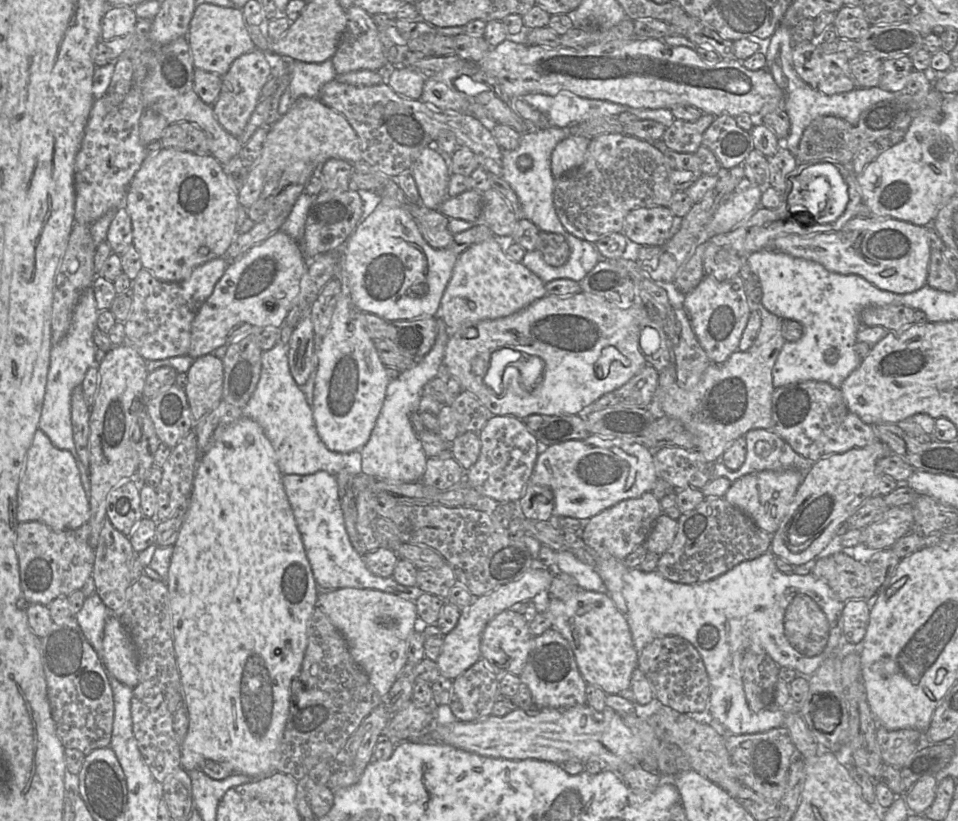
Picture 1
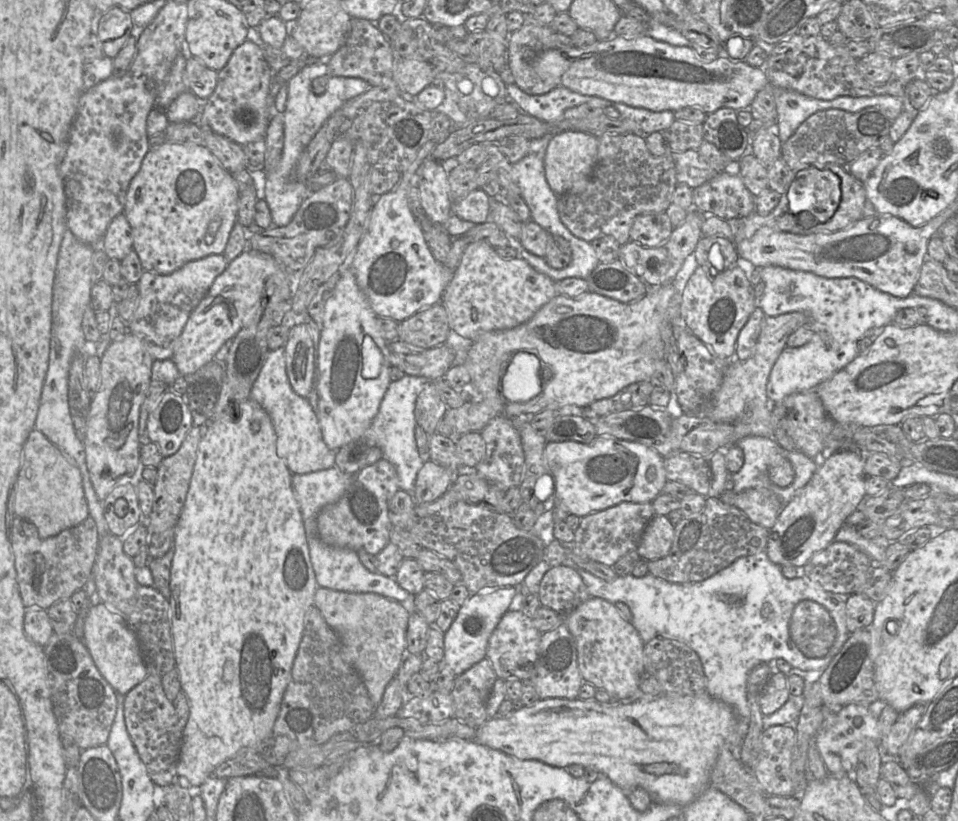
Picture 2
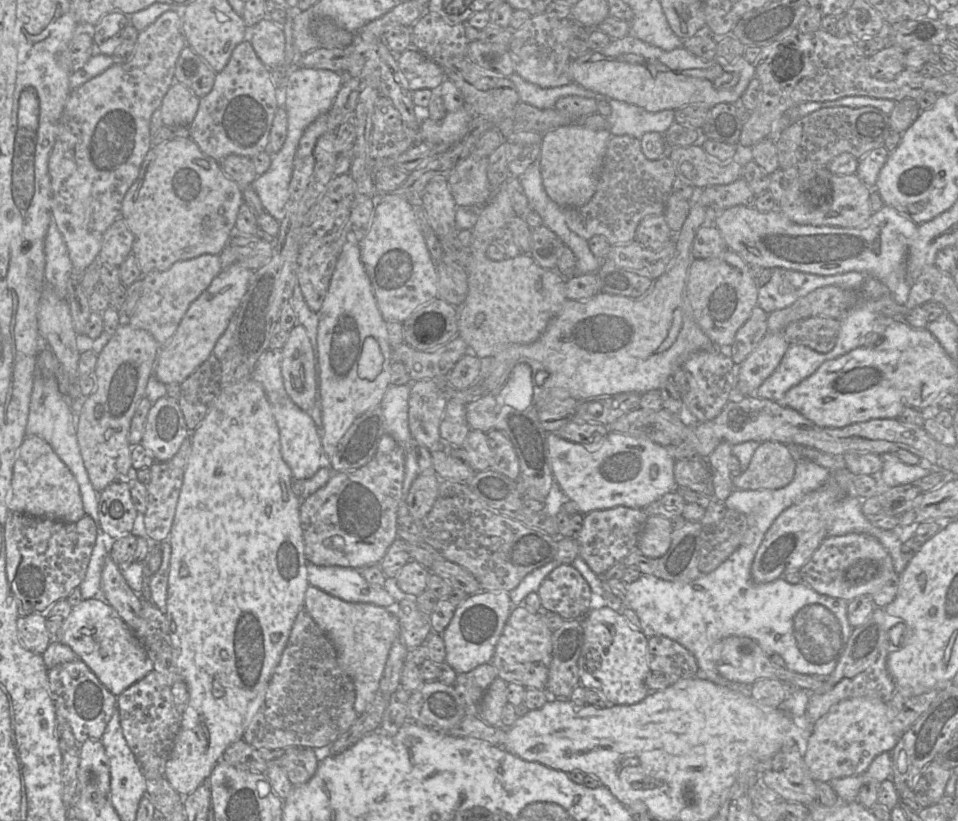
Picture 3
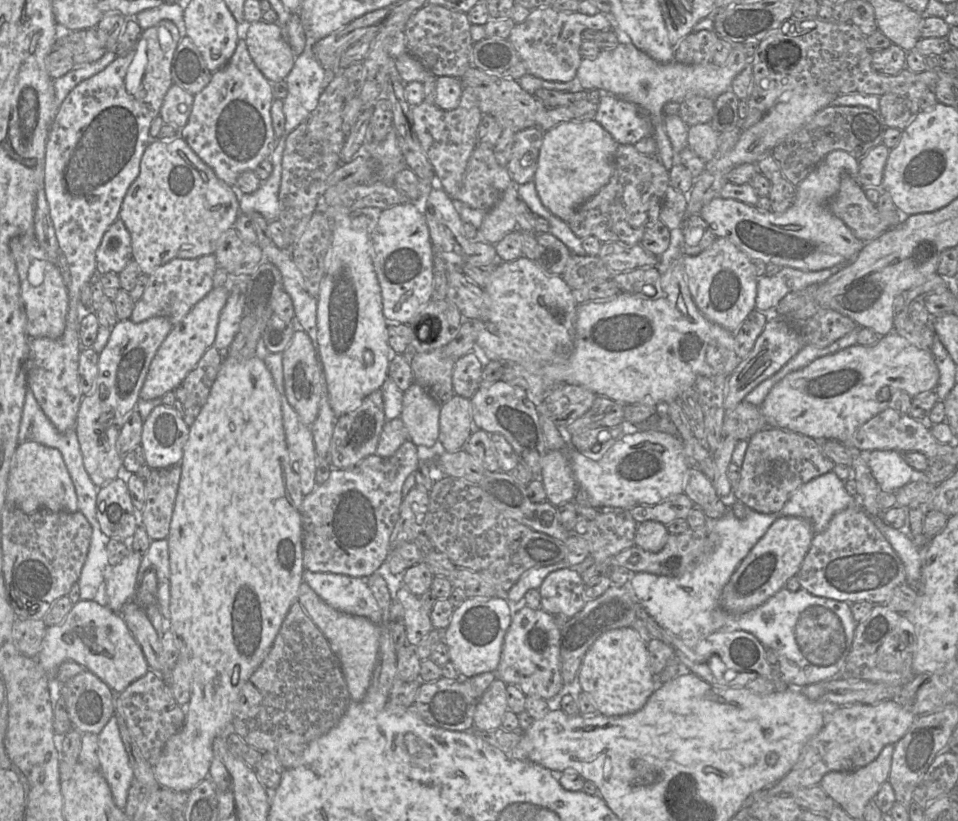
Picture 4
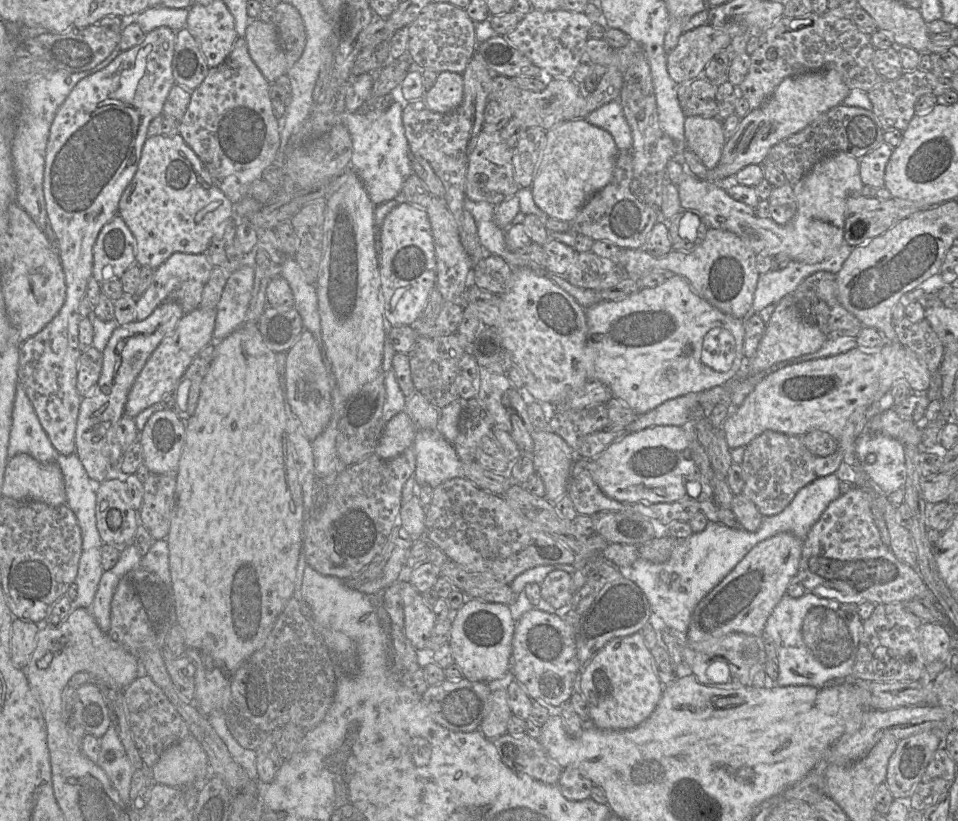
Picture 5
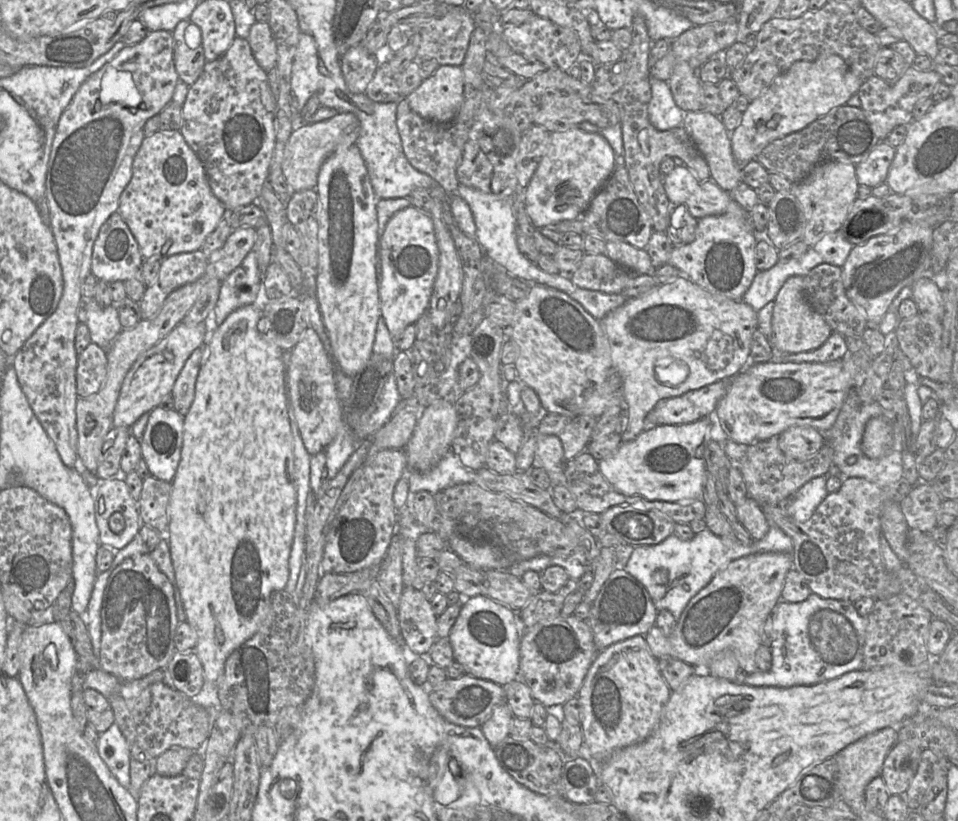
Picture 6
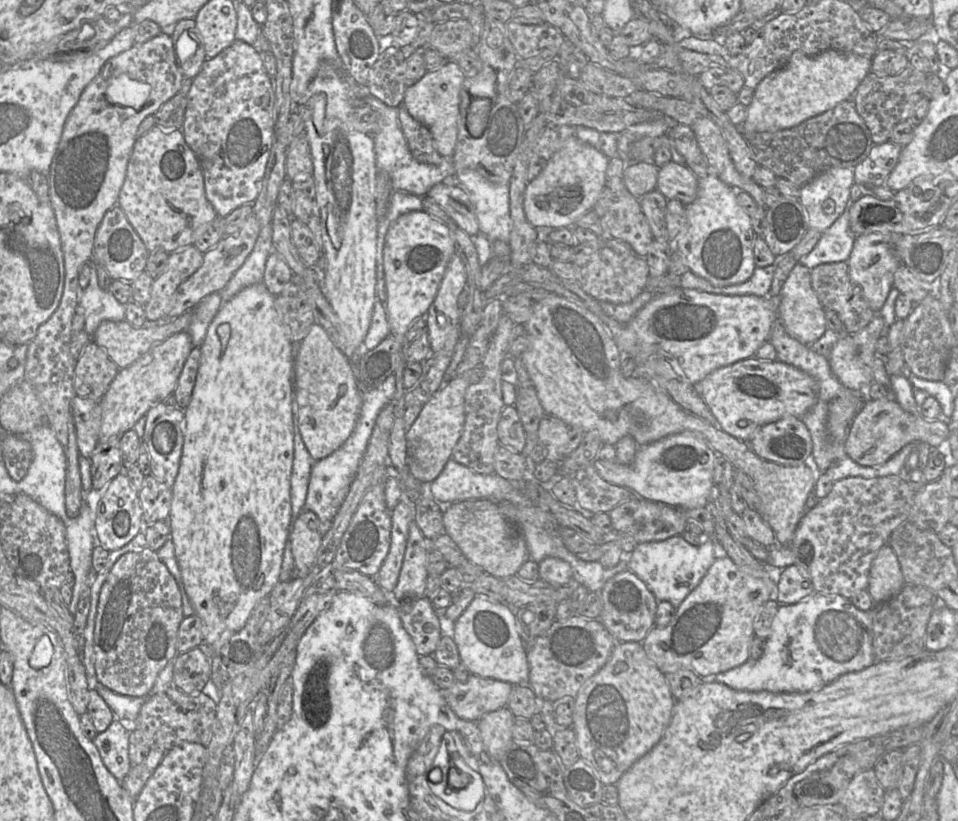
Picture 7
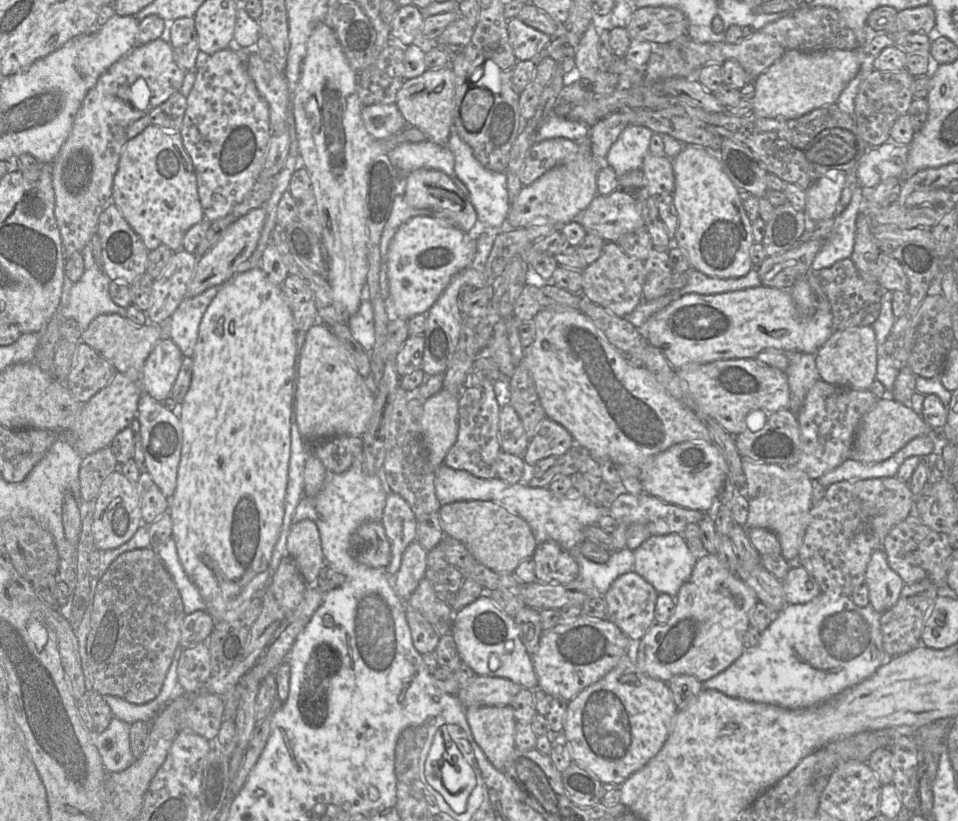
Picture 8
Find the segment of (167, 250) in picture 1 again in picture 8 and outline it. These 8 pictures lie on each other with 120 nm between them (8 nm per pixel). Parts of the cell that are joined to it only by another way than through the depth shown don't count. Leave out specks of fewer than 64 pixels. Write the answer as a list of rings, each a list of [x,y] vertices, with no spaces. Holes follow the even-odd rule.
[[[151,123],[140,134],[129,139],[121,152],[114,176],[111,201],[148,251],[160,245],[167,246],[173,252],[181,250],[184,235],[193,225],[204,219],[204,214],[192,159],[184,148],[180,132],[167,131]]]

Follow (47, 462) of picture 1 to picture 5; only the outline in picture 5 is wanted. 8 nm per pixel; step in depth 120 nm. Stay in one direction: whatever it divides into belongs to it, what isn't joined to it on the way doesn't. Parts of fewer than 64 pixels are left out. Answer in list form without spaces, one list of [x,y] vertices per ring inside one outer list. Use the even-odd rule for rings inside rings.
[[[25,453],[8,460],[2,495],[16,500],[36,500],[51,506],[66,505],[60,467],[54,462],[39,462]]]

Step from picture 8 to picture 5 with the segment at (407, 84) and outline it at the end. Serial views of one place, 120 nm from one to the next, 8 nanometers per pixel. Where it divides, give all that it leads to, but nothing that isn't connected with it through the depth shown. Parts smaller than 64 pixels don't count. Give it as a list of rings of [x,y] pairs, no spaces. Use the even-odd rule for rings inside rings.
[[[440,72],[434,85],[426,91],[423,100],[427,107],[437,113],[455,110],[463,100],[463,78],[455,72]]]

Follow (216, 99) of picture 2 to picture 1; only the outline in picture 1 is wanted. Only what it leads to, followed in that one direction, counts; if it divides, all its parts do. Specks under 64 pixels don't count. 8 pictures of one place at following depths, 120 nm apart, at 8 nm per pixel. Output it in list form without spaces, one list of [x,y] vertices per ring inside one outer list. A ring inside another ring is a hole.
[[[258,49],[235,59],[227,73],[221,77],[221,90],[212,108],[220,125],[231,135],[235,137],[242,135],[260,100],[261,90],[270,77],[270,64],[264,53]]]

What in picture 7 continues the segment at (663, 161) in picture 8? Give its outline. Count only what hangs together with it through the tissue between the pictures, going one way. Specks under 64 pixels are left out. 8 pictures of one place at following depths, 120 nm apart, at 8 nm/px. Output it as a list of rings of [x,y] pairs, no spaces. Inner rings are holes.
[[[672,160],[659,168],[656,188],[667,200],[677,199],[685,206],[697,196],[698,178],[686,166]]]

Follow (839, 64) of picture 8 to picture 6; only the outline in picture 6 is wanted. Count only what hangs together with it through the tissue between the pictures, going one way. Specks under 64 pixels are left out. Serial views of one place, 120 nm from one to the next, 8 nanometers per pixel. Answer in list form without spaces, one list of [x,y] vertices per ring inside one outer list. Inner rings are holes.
[[[822,54],[814,61],[793,63],[760,96],[749,102],[740,124],[730,133],[735,160],[739,165],[746,164],[754,160],[773,140],[800,131],[830,110],[847,104],[863,82],[836,54]]]

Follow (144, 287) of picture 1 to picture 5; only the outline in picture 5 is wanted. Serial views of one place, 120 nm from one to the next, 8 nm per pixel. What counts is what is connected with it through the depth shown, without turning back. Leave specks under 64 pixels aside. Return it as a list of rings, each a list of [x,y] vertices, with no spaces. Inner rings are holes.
[[[173,253],[162,265],[154,270],[152,282],[143,295],[136,299],[136,320],[143,321],[166,302],[178,303],[184,315],[200,307],[202,293],[209,280],[213,265],[205,253]]]

